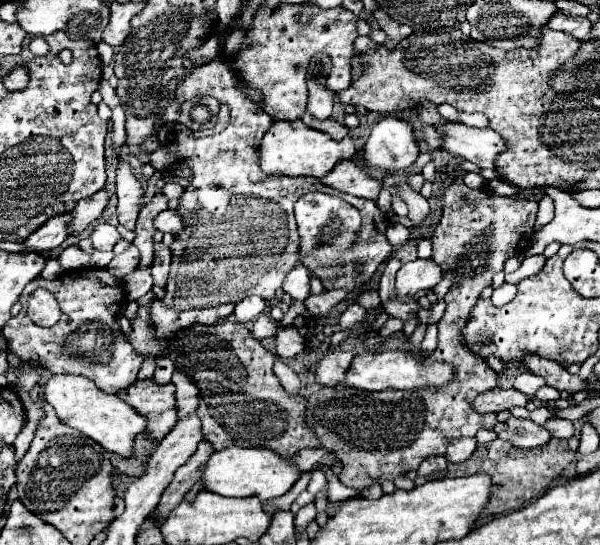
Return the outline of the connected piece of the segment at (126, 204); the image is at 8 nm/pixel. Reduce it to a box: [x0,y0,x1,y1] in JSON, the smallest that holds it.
[116,162,144,230]

